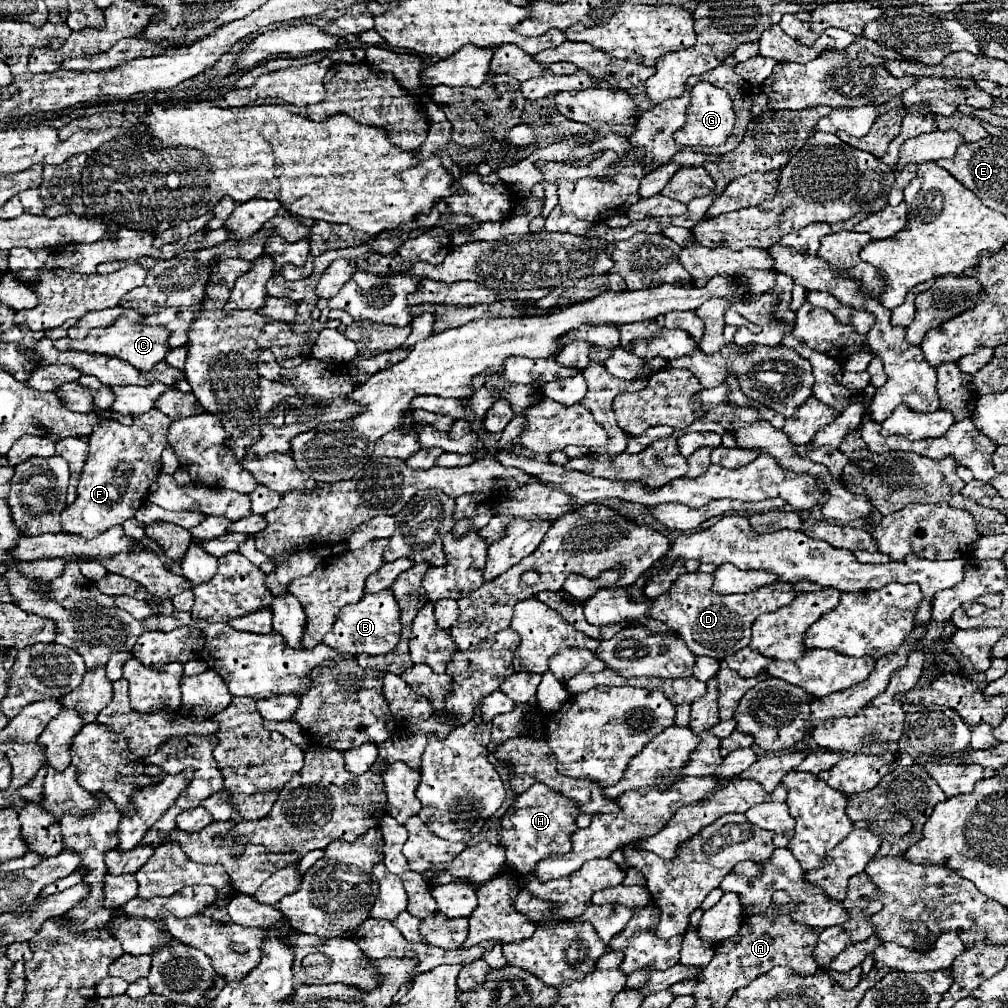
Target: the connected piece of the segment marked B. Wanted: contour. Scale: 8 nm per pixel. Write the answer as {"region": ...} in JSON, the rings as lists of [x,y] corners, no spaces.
{"region":[[[383,589],[379,593],[363,595],[363,601],[355,605],[343,607],[339,617],[333,625],[333,631],[325,635],[329,647],[337,649],[339,653],[367,653],[367,655],[385,655],[395,649],[401,637],[401,609],[399,601],[395,599],[391,589]]]}

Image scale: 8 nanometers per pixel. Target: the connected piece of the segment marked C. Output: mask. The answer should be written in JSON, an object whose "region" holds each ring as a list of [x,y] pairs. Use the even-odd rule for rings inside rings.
{"region":[[[125,309],[123,315],[109,327],[97,327],[91,329],[89,335],[83,340],[73,340],[69,337],[57,339],[53,345],[57,349],[75,349],[75,351],[89,351],[89,353],[99,353],[99,355],[109,355],[109,357],[119,357],[123,361],[129,361],[137,369],[153,369],[159,361],[165,359],[173,347],[169,347],[169,331],[163,325],[145,325],[143,315],[139,315],[135,309]]]}

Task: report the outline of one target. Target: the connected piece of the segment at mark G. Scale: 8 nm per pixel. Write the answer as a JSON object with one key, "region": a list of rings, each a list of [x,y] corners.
{"region":[[[703,81],[691,89],[687,123],[673,133],[673,139],[675,143],[685,147],[717,147],[733,133],[733,123],[735,123],[735,113],[733,113],[733,103],[729,93],[725,89],[719,89]]]}

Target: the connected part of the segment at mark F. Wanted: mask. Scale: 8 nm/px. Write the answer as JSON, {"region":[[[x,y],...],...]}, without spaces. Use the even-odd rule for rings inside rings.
{"region":[[[147,411],[133,415],[133,423],[127,427],[113,417],[101,417],[89,435],[89,455],[79,477],[77,499],[67,505],[61,513],[63,531],[77,533],[83,537],[95,537],[109,527],[123,525],[127,519],[135,517],[141,505],[147,501],[147,489],[161,473],[161,453],[167,447],[165,433],[171,425],[171,419],[161,411]],[[119,463],[129,463],[131,475],[115,475]]]}

